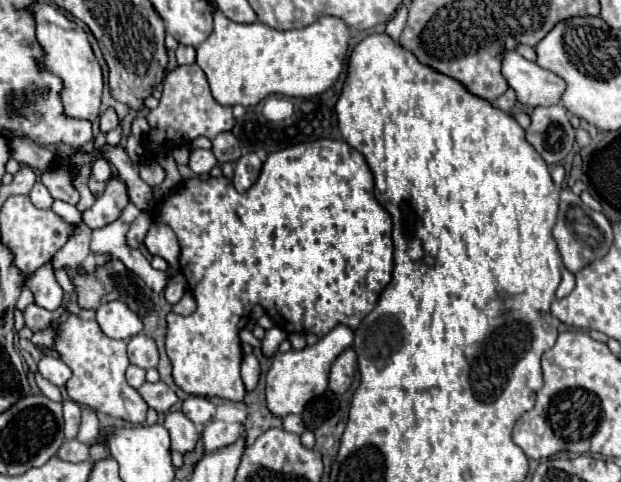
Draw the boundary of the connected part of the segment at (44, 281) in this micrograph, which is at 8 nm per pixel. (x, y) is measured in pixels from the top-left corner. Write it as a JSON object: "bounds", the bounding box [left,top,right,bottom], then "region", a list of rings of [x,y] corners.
{"bounds":[27,264,63,310],"region":[[[51,264],[43,266],[43,270],[37,270],[27,280],[29,290],[35,296],[35,304],[43,306],[45,310],[57,310],[63,302],[63,290],[55,280],[55,274],[51,270]]]}

